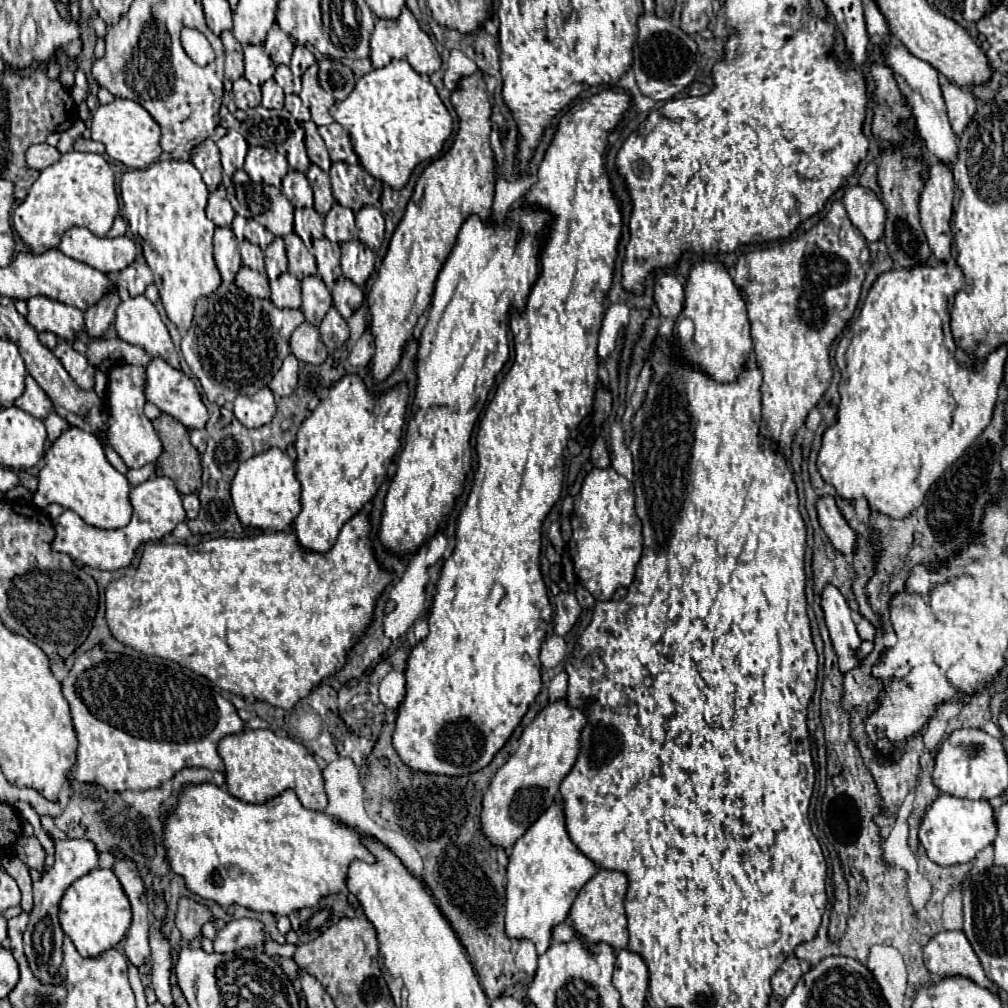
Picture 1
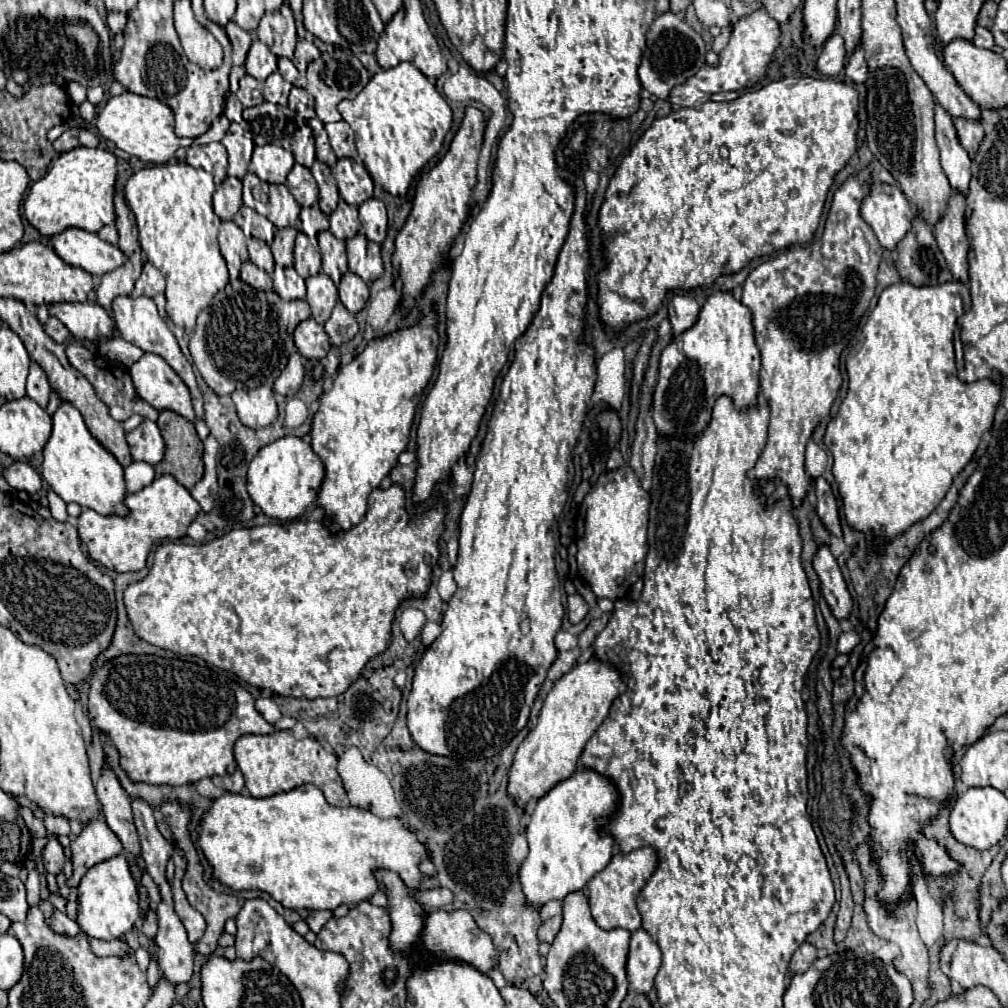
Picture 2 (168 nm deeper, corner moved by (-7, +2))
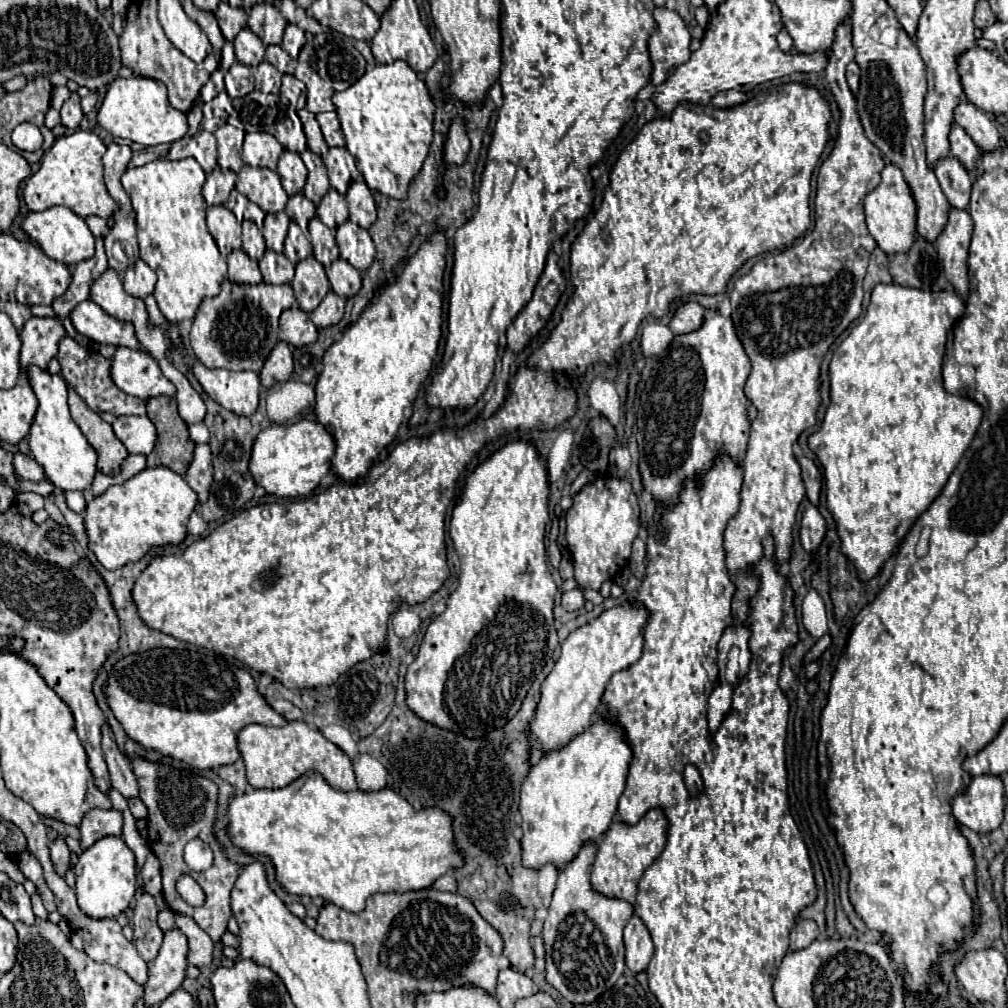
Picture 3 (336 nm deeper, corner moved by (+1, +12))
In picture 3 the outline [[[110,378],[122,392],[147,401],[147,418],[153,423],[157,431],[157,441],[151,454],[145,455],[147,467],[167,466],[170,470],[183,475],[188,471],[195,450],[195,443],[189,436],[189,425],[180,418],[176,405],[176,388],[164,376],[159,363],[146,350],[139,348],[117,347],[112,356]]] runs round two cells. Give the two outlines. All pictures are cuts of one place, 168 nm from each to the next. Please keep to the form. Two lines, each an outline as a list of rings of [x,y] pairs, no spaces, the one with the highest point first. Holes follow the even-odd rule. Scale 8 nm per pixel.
[[[117,347],[111,359],[110,378],[122,392],[140,400],[176,395],[174,384],[164,376],[157,360],[143,348]]]
[[[163,395],[147,399],[147,418],[154,423],[157,431],[154,449],[151,454],[145,455],[147,467],[167,466],[177,474],[185,474],[192,462],[195,443],[189,436],[189,425],[178,415],[175,397]]]

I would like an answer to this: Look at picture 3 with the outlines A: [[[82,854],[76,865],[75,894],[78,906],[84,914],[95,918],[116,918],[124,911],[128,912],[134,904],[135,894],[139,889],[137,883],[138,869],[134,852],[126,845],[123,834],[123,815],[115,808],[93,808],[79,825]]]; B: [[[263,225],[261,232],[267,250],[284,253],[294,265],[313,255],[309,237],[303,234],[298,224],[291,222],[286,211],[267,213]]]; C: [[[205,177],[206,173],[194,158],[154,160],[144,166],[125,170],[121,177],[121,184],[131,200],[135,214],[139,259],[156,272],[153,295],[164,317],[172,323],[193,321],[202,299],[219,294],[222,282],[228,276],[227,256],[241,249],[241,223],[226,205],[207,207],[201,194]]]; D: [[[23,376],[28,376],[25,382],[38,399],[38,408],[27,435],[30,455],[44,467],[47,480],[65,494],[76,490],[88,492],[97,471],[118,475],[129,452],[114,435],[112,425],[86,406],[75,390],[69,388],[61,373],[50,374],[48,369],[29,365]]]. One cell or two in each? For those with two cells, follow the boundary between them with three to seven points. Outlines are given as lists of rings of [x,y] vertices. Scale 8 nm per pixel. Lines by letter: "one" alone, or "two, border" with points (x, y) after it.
A: two, border (120, 836), (113, 834), (104, 835), (83, 849)
B: two, border (290, 221), (283, 242), (283, 252)
C: two, border (207, 207), (205, 212), (207, 230), (219, 253), (226, 257)
D: two, border (69, 388), (66, 401), (70, 417), (95, 452), (97, 456), (97, 470)

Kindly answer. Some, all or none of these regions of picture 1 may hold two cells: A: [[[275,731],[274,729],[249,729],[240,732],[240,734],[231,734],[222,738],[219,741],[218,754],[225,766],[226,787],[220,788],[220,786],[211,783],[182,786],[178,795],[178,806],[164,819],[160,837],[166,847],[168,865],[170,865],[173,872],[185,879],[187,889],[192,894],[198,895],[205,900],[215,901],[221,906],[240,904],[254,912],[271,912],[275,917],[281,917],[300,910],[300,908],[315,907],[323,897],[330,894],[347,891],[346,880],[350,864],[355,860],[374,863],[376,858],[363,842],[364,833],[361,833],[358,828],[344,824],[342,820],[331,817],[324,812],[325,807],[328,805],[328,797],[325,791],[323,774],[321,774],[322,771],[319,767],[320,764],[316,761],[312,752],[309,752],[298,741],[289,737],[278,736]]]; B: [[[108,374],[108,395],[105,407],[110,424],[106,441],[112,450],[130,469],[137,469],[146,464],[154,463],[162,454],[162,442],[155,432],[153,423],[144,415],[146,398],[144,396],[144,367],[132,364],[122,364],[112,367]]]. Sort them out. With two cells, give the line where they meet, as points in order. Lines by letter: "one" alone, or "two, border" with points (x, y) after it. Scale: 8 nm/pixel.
A: two, border (224, 788), (236, 797), (250, 803), (261, 803), (290, 788), (306, 807), (323, 811)
B: one

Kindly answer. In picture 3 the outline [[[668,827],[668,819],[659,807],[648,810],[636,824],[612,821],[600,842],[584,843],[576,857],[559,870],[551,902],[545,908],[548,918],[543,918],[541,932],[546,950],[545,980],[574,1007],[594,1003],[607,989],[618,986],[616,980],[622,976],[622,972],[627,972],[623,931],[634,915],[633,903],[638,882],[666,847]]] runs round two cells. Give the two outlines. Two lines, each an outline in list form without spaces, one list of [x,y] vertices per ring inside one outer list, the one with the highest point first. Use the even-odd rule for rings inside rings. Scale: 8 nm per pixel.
[[[659,807],[648,810],[636,824],[612,821],[597,845],[598,852],[591,872],[594,890],[610,898],[634,903],[638,882],[666,847],[668,827],[668,819]]]
[[[598,842],[584,843],[576,857],[559,870],[553,896],[545,908],[548,918],[543,918],[543,946],[545,947],[545,980],[571,1004],[594,1003],[603,992],[618,986],[616,982],[625,967],[623,931],[634,915],[633,903],[620,898],[610,898],[596,892],[591,882]]]

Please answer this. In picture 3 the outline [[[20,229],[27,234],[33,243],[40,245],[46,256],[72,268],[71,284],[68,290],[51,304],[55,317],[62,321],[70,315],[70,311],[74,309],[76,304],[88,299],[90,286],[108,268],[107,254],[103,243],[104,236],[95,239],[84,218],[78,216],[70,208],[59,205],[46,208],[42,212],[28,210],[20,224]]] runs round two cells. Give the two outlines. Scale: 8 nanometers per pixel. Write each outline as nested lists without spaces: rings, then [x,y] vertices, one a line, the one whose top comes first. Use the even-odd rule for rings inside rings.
[[[57,205],[46,208],[42,212],[28,210],[27,215],[20,224],[20,229],[27,234],[33,243],[40,245],[46,256],[57,260],[57,262],[62,262],[69,268],[73,268],[82,260],[87,260],[94,256],[95,236],[88,229],[85,219],[66,206]]]
[[[104,236],[96,239],[95,253],[92,258],[82,260],[72,268],[71,284],[68,290],[51,304],[55,317],[60,321],[70,315],[70,311],[76,304],[88,299],[90,286],[96,278],[100,277],[100,274],[107,270],[108,260],[103,240]]]

